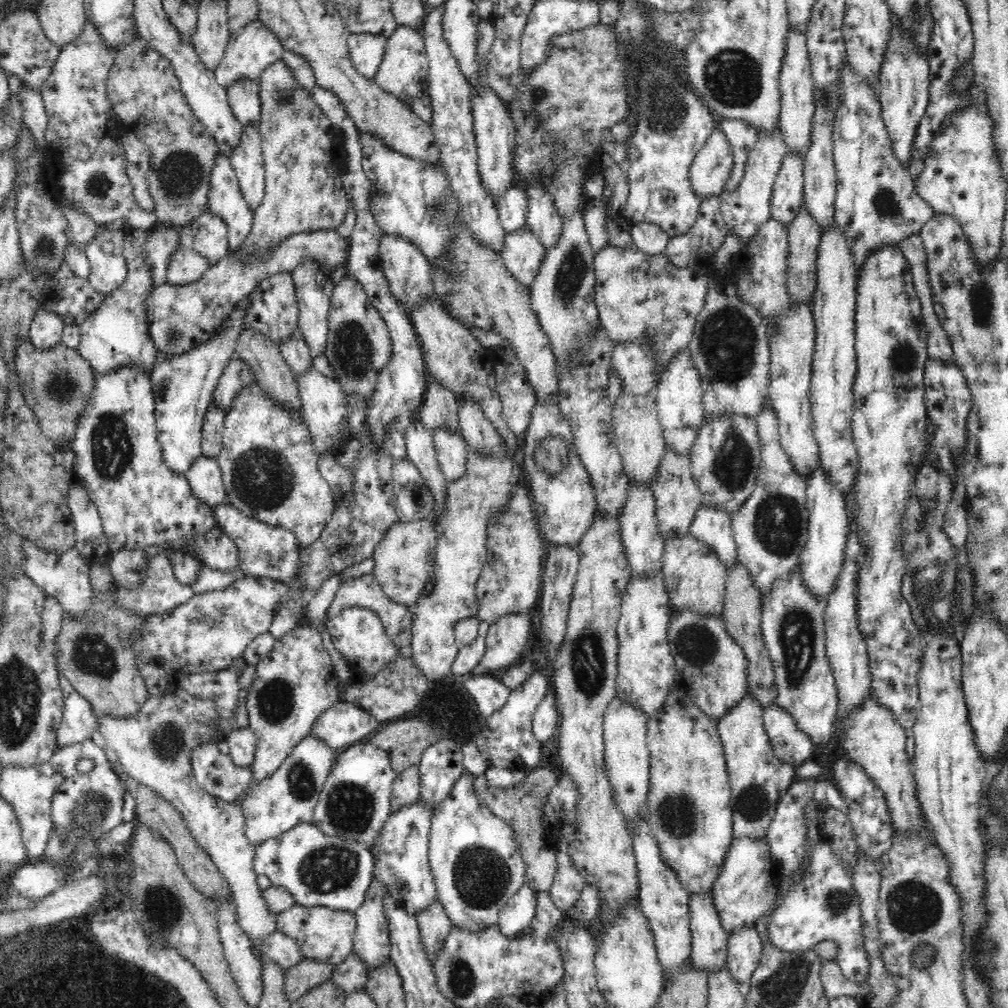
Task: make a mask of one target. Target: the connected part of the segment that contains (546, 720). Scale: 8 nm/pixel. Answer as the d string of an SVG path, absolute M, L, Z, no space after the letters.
M549 688L544 699L538 704L532 719L532 731L534 737L544 744L550 736L556 734L559 725L559 712L555 701L555 693Z

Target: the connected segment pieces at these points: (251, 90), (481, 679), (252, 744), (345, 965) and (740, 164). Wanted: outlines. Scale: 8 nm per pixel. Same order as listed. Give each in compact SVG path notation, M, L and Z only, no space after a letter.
M240 78L236 84L225 89L234 117L243 125L252 123L252 125L259 126L262 103L260 103L258 82L248 78Z
M498 674L469 675L464 686L478 704L480 712L488 717L501 709L511 694L510 688L500 680Z
M249 726L232 729L226 735L225 751L238 766L250 767L255 759L257 744L257 736Z
M352 951L340 964L333 966L331 979L345 994L350 994L364 989L368 977L368 965Z
M722 119L718 123L731 145L734 157L733 169L723 190L726 193L736 190L742 182L749 152L754 150L759 132L750 123L740 119Z

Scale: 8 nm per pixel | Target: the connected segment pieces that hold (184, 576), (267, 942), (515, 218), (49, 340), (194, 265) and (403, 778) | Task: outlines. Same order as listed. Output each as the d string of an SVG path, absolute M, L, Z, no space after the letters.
M155 545L148 546L144 552L148 555L148 559L155 558L161 553L167 554L170 564L174 567L174 575L176 575L176 579L182 585L194 583L198 577L199 570L204 566L193 554L188 554L188 552L175 548Z
M278 930L262 940L262 946L257 953L258 956L274 961L285 970L297 965L302 960L298 942Z
M515 181L503 195L496 199L496 209L499 213L499 220L506 233L517 231L526 223L528 214L528 200L524 188Z
M39 307L29 328L29 338L34 347L48 350L60 344L66 324L54 311Z
M180 244L169 258L167 268L167 282L172 285L189 285L203 277L203 274L212 266L198 252Z
M419 765L409 766L397 773L390 798L392 813L420 798L420 782Z

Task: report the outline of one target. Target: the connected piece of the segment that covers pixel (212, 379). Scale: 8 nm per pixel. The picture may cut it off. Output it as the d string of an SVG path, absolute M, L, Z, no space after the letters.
M249 296L236 305L216 334L204 339L186 354L161 360L149 374L155 400L157 437L162 447L164 461L170 469L184 477L187 476L194 459L202 453L203 420L209 404L213 401L219 378L235 354L238 338L244 329L242 322L248 304L250 304Z

